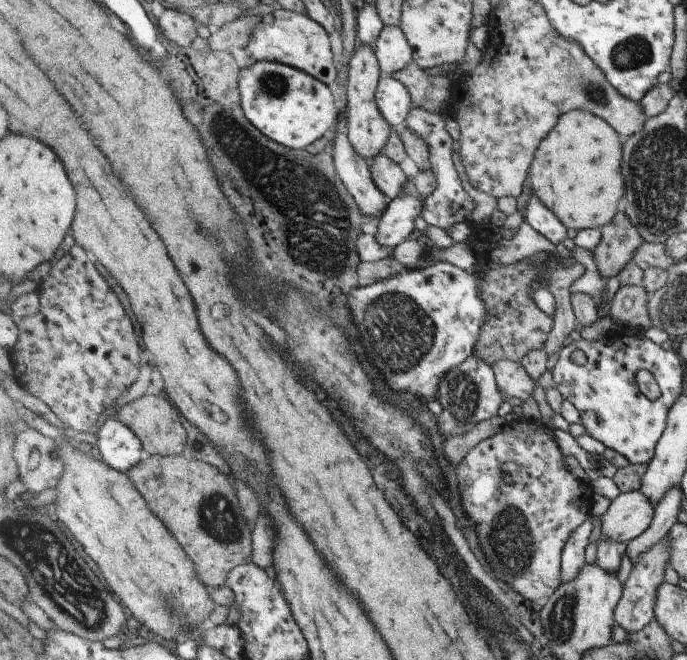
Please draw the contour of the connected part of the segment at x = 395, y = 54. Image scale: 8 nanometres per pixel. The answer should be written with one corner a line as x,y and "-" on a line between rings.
384,25
374,49
385,76
391,76
414,60
413,47
403,29
397,25

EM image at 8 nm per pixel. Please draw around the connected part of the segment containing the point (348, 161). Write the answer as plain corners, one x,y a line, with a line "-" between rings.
344,112
344,114
346,117
340,120
340,123
337,127
338,134
334,139
333,158
337,172
339,173
341,180
346,184
349,192
355,196
355,200
365,213
367,220
375,216
381,218
381,210
383,210
383,208
387,208
387,206
385,207
385,196
383,196
383,192
379,190
379,187
373,180
372,172
370,171
371,164
369,160
367,160
364,156
361,156
358,153
358,150
355,150
348,133
347,113

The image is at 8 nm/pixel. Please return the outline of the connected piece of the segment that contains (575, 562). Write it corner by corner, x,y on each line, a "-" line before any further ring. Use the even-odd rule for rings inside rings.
592,518
586,520
575,530
566,544
566,548
562,552
562,583
575,580
579,576
580,570
587,565
585,548
589,546
593,526
595,526
595,522

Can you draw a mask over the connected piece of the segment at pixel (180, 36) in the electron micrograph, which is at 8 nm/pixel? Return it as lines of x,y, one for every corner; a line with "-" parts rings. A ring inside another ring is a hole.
165,9
158,19
158,26
163,34
177,42
179,46
191,46
197,38
197,20
187,12

